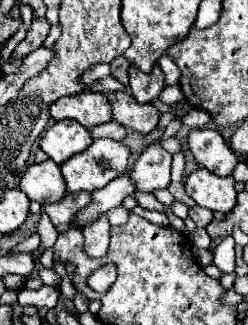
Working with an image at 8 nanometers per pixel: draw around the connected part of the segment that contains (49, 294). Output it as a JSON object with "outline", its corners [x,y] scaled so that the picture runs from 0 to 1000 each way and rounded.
{"outline":[[[173,880],[157,892],[117,892],[117,886],[93,886],[69,911],[69,929],[85,942],[109,942],[109,935],[133,935],[149,948],[181,942],[181,948],[214,948],[238,923],[238,886],[222,880]]]}

